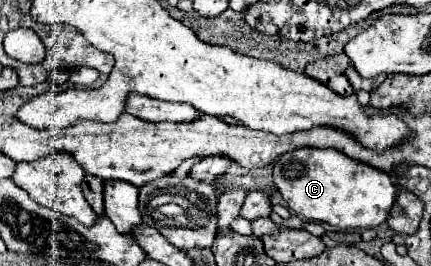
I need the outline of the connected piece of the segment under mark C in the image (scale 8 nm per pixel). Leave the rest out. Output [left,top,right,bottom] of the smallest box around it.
[274,148,398,230]

